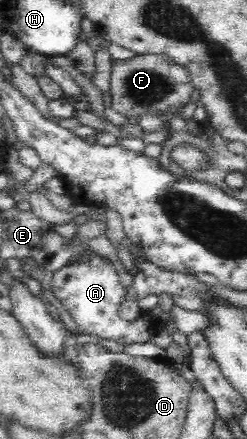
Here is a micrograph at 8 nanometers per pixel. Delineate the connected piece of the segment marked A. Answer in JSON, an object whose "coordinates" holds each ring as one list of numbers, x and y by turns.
{"coordinates":[[87,254,54,273,53,294,73,318,77,333,97,335,103,339,113,340,122,346,147,343,152,334,149,331,151,322,146,314,136,322,127,322,117,314,117,305,126,291,129,290,121,285,119,274,114,266,101,256,93,258]]}

